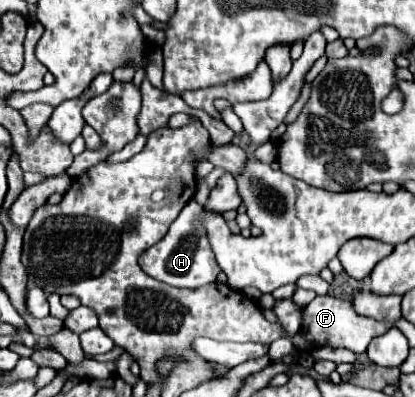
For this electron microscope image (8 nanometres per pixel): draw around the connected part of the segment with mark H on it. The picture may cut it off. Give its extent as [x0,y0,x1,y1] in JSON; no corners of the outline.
[139,199,221,289]

